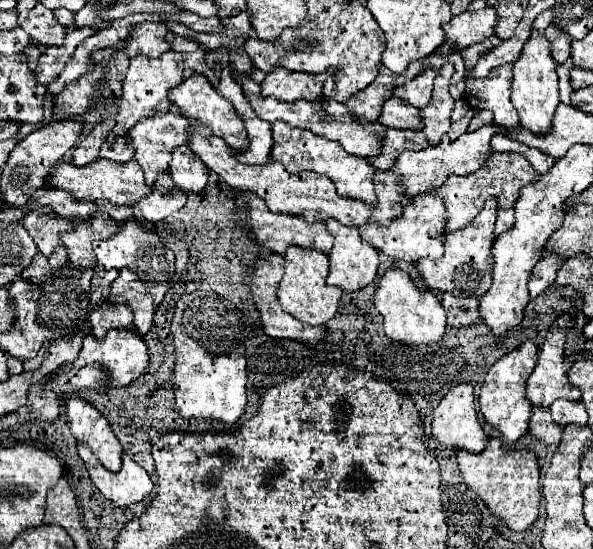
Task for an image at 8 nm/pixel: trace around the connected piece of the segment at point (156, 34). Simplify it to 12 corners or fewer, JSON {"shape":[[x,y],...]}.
{"shape":[[136,24],[126,56],[160,56],[170,50],[166,24]]}

